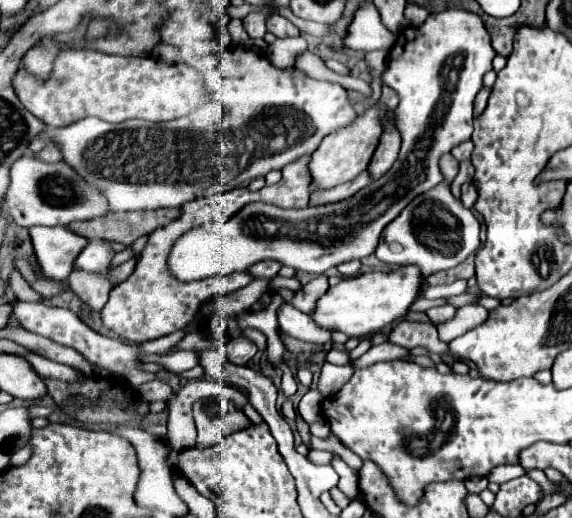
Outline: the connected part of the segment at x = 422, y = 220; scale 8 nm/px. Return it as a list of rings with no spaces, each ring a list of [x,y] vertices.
[[[441,181],[435,189],[415,197],[401,215],[383,229],[375,255],[389,265],[417,265],[423,275],[429,275],[463,263],[479,247],[479,229],[481,223],[477,217],[451,195],[449,181]]]

